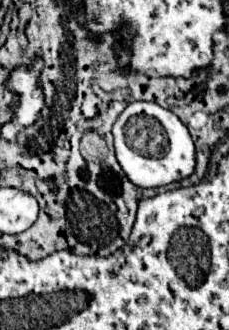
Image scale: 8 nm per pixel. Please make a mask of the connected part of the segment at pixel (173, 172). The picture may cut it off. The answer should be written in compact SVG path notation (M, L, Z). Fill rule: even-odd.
M135 101L113 125L115 153L121 169L139 187L161 187L181 181L195 171L195 145L181 119L157 103Z

